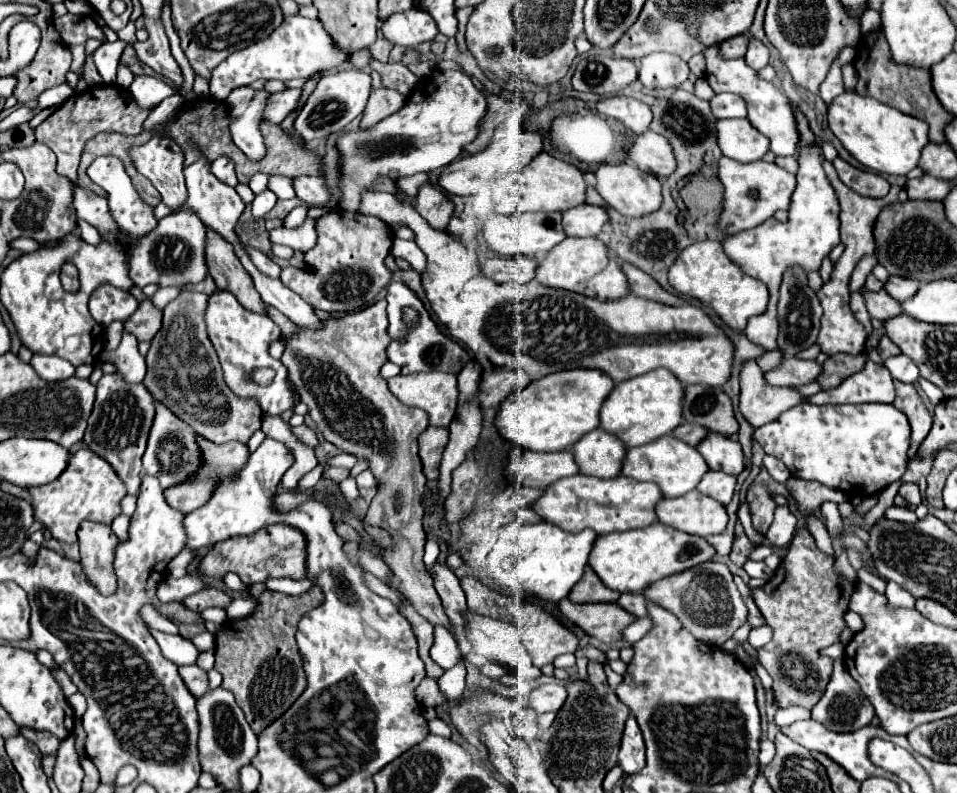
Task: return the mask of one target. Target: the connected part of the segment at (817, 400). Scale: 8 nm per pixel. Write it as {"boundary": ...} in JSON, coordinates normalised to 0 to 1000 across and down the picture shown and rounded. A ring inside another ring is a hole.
{"boundary":[[[908,454],[900,469],[891,472],[875,489],[860,492],[843,502],[843,507],[847,509],[900,509],[900,507],[933,509],[933,504],[935,504],[933,477],[925,462],[918,462],[912,454]]]}

